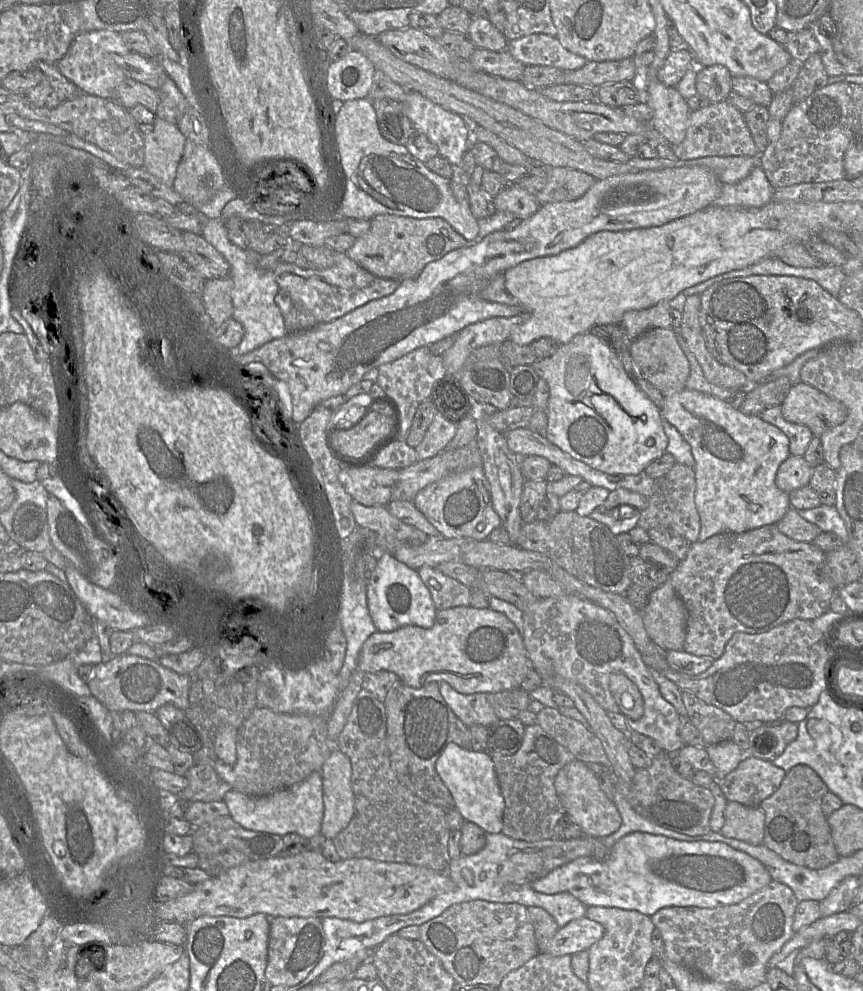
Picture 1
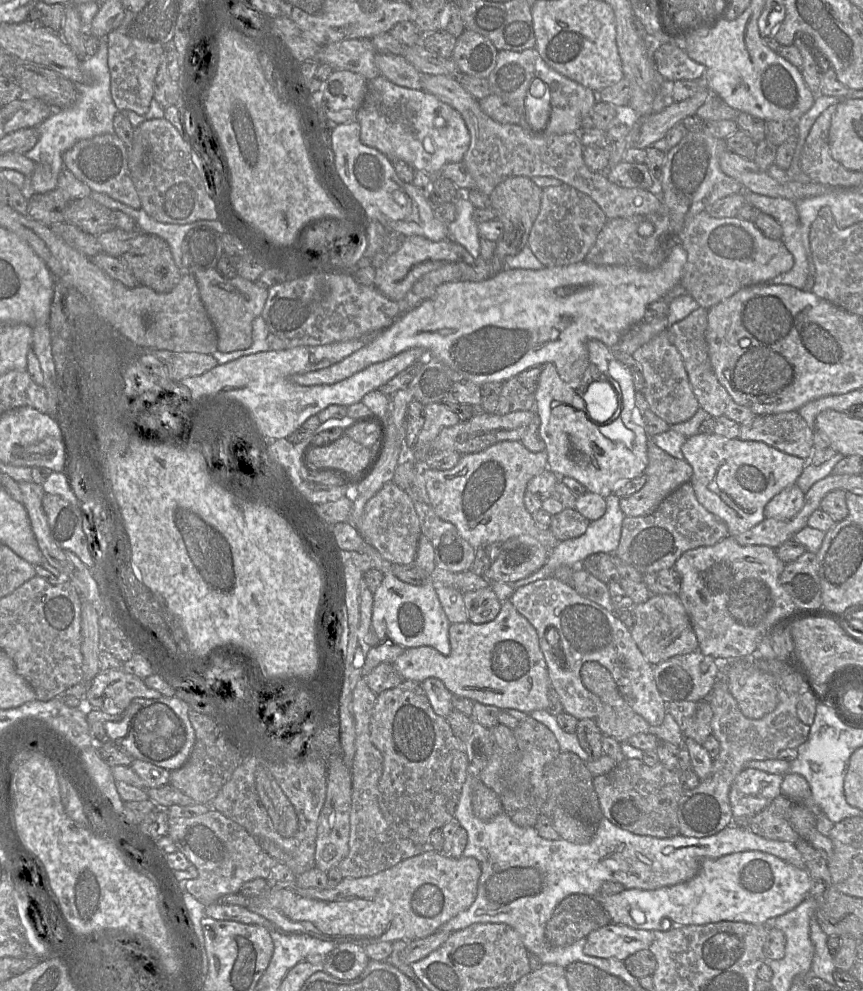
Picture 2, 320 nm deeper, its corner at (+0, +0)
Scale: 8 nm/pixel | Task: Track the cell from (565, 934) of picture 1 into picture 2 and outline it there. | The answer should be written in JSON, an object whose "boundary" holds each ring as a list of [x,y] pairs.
{"boundary":[[[610,923],[586,936],[583,952],[593,957],[624,961],[637,951],[649,949],[653,940],[652,930]]]}

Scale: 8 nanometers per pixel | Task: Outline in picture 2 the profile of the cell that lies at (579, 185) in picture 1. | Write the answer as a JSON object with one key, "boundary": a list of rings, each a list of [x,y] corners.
{"boundary":[[[562,183],[542,190],[540,211],[528,237],[528,246],[544,267],[558,267],[585,260],[607,217],[588,195]]]}

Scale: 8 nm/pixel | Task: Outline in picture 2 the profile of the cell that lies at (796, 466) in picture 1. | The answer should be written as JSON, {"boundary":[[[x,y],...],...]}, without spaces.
{"boundary":[[[796,483],[784,488],[766,504],[765,518],[789,521],[802,509],[804,496]]]}

